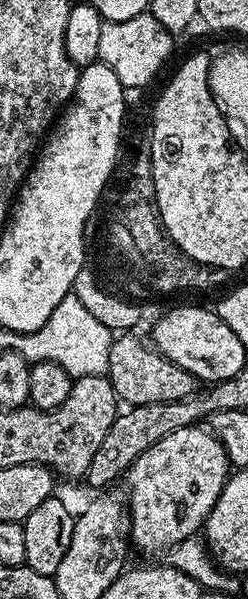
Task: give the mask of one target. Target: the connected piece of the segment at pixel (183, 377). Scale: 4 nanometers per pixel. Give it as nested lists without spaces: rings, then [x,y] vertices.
[[[126,332],[115,337],[112,348],[108,352],[108,368],[105,375],[110,379],[119,403],[131,407],[184,400],[199,389],[198,379],[174,362],[168,361],[163,354],[158,353],[149,345],[142,346],[141,340],[133,338],[134,336],[133,333]]]

